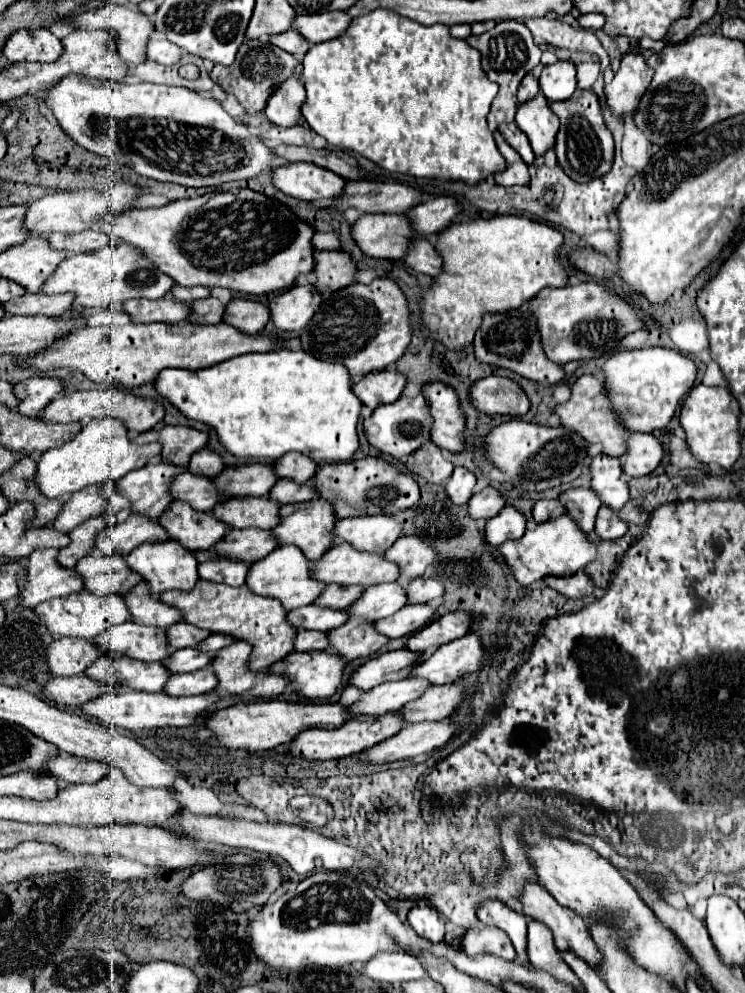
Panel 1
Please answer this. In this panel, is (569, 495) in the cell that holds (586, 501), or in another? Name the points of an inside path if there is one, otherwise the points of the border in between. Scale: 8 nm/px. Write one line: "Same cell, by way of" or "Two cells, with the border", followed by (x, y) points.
Same cell, by way of (581, 494)

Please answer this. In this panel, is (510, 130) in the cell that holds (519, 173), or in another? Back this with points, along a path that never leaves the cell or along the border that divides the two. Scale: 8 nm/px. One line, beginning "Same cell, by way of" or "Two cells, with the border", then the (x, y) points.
Two cells, with the border (498, 131), (503, 135), (503, 138), (505, 138), (505, 140), (521, 155), (521, 158), (523, 158), (523, 160), (528, 165), (531, 166)

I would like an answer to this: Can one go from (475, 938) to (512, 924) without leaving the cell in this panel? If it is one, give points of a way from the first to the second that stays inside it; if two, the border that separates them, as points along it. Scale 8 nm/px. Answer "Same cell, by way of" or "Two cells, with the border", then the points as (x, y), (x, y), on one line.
Two cells, with the border (485, 925), (494, 926), (496, 927), (496, 929), (501, 929), (504, 933), (508, 934), (508, 937), (511, 939), (512, 945), (516, 950), (517, 958)

